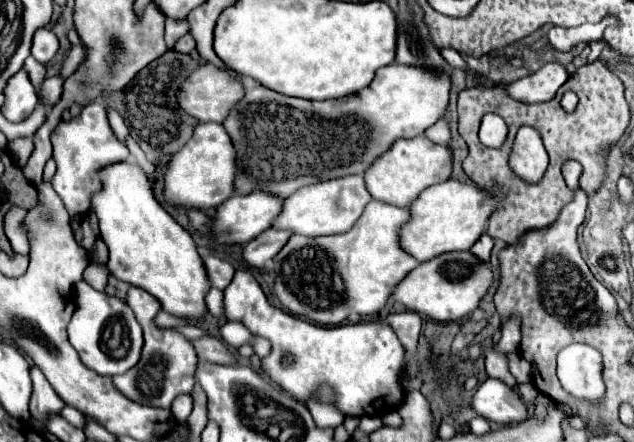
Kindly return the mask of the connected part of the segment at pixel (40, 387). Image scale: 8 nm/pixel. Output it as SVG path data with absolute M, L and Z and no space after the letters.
M34 366L30 370L32 376L32 398L30 398L30 414L34 418L38 418L42 424L46 420L46 416L50 412L58 414L64 408L64 402L60 400L60 396L52 390L52 386L48 384L48 380L42 376L40 368Z

